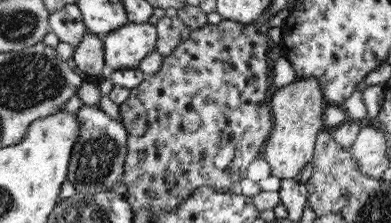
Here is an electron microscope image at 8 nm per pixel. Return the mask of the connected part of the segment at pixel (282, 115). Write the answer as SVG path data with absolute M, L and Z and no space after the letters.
M313 78L298 79L295 83L279 88L272 95L272 112L274 113L274 129L267 147L264 147L264 156L271 167L271 175L280 179L294 179L304 169L306 163L312 161L314 143L318 133L324 127L324 99L319 80Z

